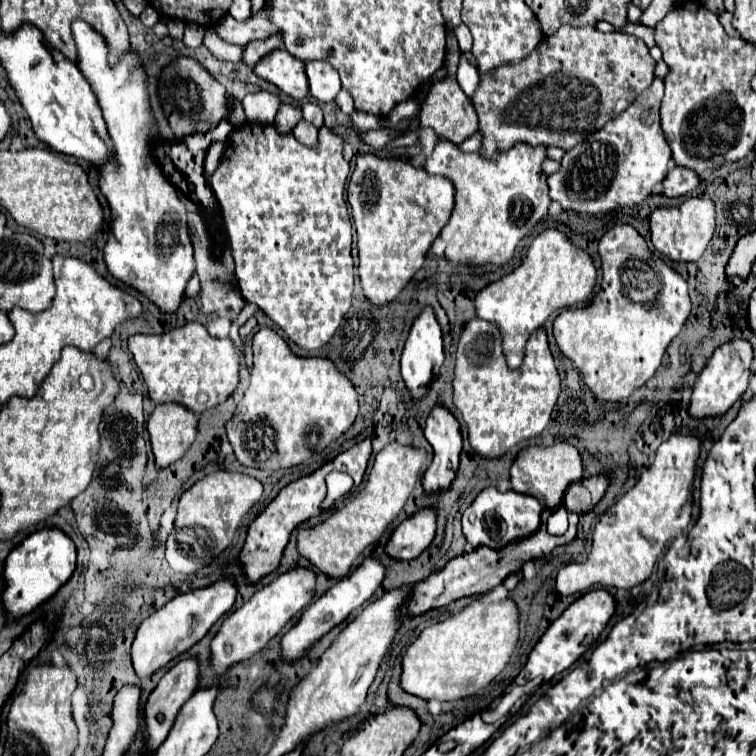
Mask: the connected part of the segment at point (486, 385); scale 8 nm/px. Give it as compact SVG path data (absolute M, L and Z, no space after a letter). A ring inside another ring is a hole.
M472 319L464 325L456 351L454 405L460 409L474 453L500 457L522 439L538 437L552 415L560 393L560 375L544 327L534 331L522 367L510 369L502 351L502 333L494 323Z

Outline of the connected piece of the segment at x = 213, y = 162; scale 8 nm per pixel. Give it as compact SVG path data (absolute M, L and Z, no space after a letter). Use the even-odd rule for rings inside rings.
M212 143L210 149L208 149L208 155L206 155L206 161L204 161L204 169L206 169L206 175L212 175L222 159L222 151L226 149L226 143Z

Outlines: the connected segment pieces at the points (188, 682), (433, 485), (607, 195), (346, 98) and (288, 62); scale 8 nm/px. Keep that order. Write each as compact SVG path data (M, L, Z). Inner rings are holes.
M188 657L188 659L178 661L160 679L158 687L152 691L152 695L148 697L146 707L144 707L144 713L146 713L146 731L144 733L146 733L150 753L154 753L158 749L158 745L166 739L166 735L168 735L168 731L170 731L178 711L180 711L180 707L194 695L198 685L200 685L200 663L198 663L196 657Z
M434 405L424 427L424 437L434 449L434 459L424 473L424 489L438 491L452 483L458 469L458 457L462 451L462 435L456 417L442 405Z
M654 79L654 83L642 91L636 101L620 113L616 119L608 121L600 131L594 131L590 137L586 137L582 143L566 151L562 159L562 167L558 173L548 177L548 187L550 187L550 199L560 201L562 209L566 211L578 211L578 213L608 213L614 207L632 207L642 203L648 195L654 193L656 185L662 183L662 179L668 173L668 167L672 163L670 159L670 145L666 143L666 137L662 135L660 127L660 101L664 95L664 81Z
M340 91L338 93L338 97L336 97L336 105L338 105L338 109L344 113L344 115L350 115L352 111L354 111L354 103L352 103L352 97L350 97L350 93L348 91Z
M276 49L270 55L262 57L256 63L254 73L264 81L274 83L282 93L290 95L296 101L308 97L308 77L304 63L294 59L286 49Z

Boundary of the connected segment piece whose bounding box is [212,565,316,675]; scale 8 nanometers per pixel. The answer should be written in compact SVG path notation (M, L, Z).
M292 567L286 573L278 575L270 585L262 587L260 591L256 591L246 603L244 607L236 609L234 613L230 613L220 631L216 633L216 637L212 639L212 663L216 667L218 675L224 675L226 669L240 661L240 659L248 659L250 655L258 653L260 649L266 647L266 643L278 635L278 631L298 613L302 611L306 605L310 605L312 597L316 591L316 573L310 567Z

